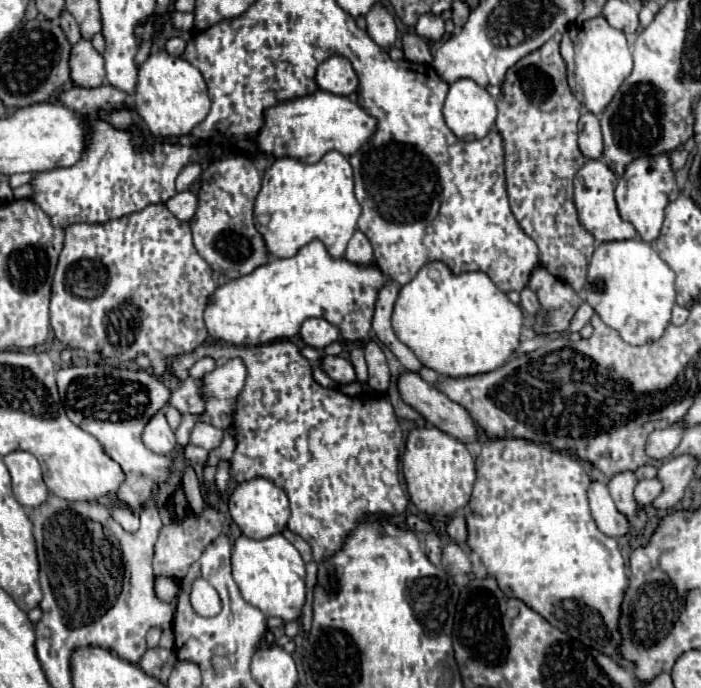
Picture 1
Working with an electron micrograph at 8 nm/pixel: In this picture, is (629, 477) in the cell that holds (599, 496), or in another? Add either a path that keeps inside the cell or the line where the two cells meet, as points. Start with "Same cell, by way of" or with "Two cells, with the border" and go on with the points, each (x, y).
Two cells, with the border (606, 481), (607, 488), (615, 501), (617, 510), (622, 512), (627, 518), (635, 520)

